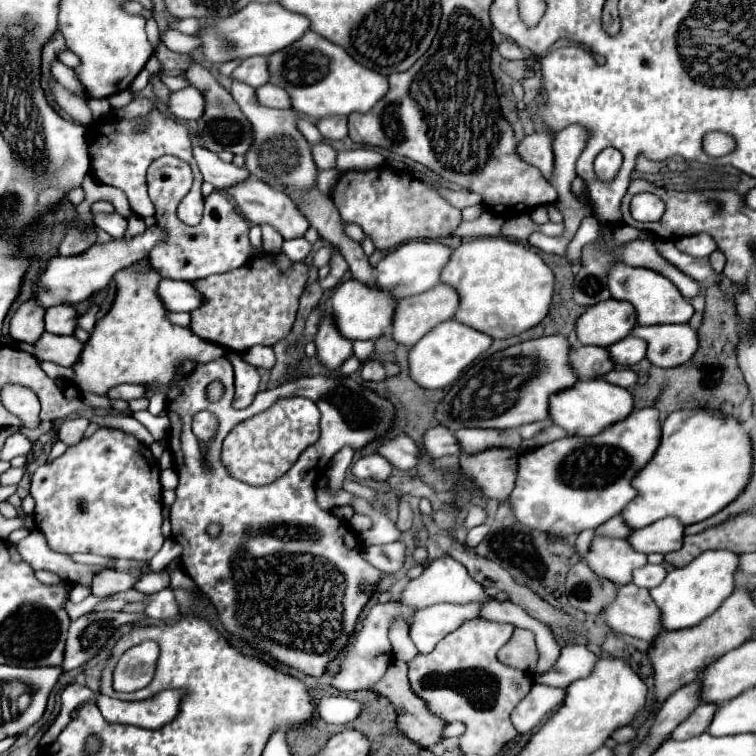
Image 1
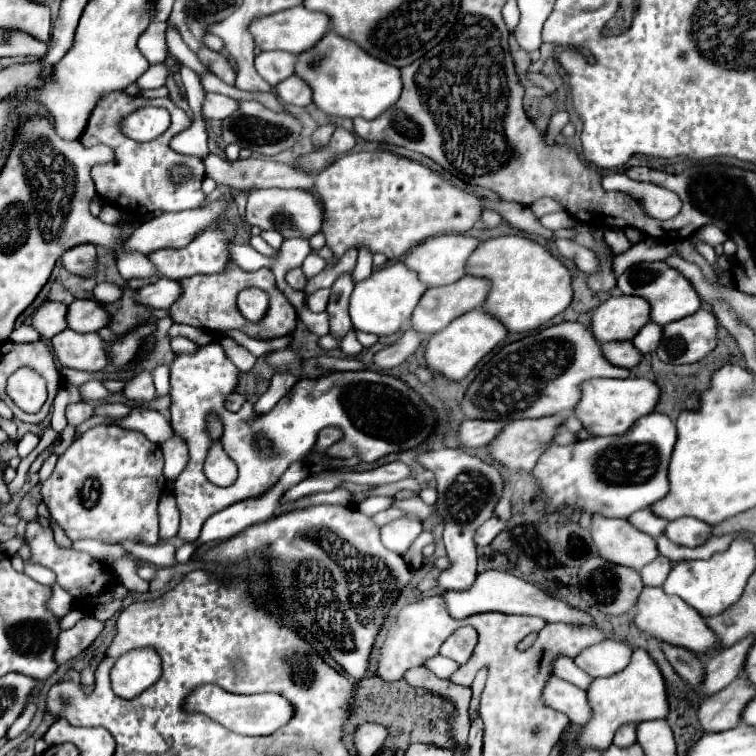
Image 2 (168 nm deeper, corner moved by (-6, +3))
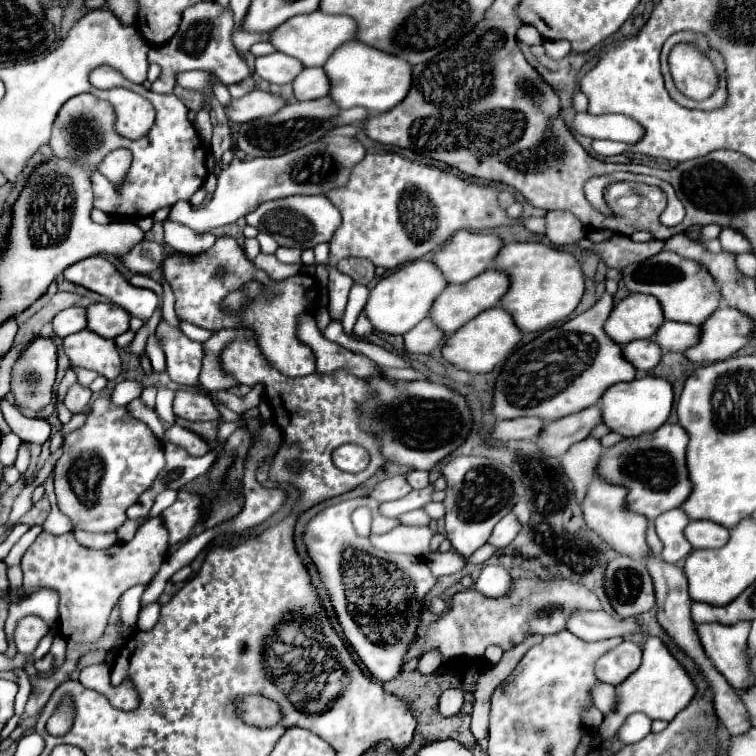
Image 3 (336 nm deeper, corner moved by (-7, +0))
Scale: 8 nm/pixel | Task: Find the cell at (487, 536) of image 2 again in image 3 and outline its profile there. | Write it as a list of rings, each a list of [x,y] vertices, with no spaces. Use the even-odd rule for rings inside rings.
[[[508,514],[508,516],[504,516],[496,526],[494,526],[494,530],[492,530],[492,538],[488,540],[488,544],[492,544],[492,546],[496,546],[496,548],[504,548],[504,546],[508,546],[512,540],[514,540],[514,536],[520,532],[520,522],[516,520],[516,516],[514,514]]]

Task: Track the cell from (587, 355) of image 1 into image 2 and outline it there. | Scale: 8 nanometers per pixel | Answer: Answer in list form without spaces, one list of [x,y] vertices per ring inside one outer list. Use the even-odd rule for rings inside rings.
[[[611,341],[611,343],[601,343],[603,355],[607,357],[607,361],[611,361],[617,367],[635,367],[641,363],[643,353],[639,353],[639,349],[631,343],[631,341]]]

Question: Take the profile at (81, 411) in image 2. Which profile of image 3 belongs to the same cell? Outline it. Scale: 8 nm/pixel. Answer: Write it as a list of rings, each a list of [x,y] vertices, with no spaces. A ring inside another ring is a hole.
[[[74,384],[66,398],[64,398],[64,406],[72,412],[72,414],[80,414],[88,404],[90,404],[90,398],[92,398],[92,390],[90,388],[82,388],[80,384]]]

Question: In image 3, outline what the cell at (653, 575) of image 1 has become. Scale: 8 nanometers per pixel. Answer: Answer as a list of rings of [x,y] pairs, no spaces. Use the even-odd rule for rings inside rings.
[[[680,508],[668,510],[668,512],[660,514],[660,518],[654,518],[652,522],[654,522],[658,538],[664,544],[664,554],[668,554],[668,556],[662,556],[664,562],[678,564],[692,552],[692,546],[688,544],[688,540],[682,534],[682,530],[688,526],[690,520]]]

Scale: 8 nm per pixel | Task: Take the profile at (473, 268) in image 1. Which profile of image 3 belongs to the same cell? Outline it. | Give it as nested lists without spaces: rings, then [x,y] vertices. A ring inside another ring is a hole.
[[[540,242],[504,244],[494,258],[492,268],[498,268],[510,280],[510,288],[498,304],[508,310],[522,332],[540,332],[566,320],[584,294],[584,276],[578,260],[564,250],[550,248]]]

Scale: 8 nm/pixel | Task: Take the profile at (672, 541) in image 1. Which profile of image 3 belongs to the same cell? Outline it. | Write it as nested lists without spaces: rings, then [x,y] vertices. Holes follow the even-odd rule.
[[[694,520],[684,528],[684,536],[688,538],[688,542],[692,544],[694,550],[712,550],[712,548],[720,548],[728,542],[728,528],[718,526],[714,522],[708,520]]]

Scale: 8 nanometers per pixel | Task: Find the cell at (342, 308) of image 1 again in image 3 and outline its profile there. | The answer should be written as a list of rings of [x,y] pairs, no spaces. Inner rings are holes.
[[[416,260],[404,264],[394,274],[382,278],[370,292],[370,298],[364,306],[364,314],[370,320],[372,328],[384,334],[406,334],[416,326],[416,322],[424,320],[430,312],[436,296],[446,288],[446,280],[442,272],[430,260]]]

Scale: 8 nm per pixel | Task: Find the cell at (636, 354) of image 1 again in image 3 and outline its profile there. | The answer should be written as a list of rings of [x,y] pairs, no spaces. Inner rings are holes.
[[[666,320],[654,336],[654,342],[662,348],[662,352],[684,352],[698,342],[698,336],[700,326]]]

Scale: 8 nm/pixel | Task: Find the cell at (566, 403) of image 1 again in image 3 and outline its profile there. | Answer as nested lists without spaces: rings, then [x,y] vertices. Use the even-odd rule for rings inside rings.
[[[644,376],[640,380],[610,386],[602,394],[598,404],[602,408],[602,422],[612,432],[620,436],[638,436],[638,434],[660,428],[668,420],[670,410],[672,410],[672,400],[674,400],[674,392],[672,392],[670,382],[656,376]]]

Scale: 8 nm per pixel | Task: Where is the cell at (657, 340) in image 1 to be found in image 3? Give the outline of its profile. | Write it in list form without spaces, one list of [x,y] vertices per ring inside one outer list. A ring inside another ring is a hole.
[[[718,308],[706,318],[700,342],[684,350],[690,362],[718,362],[730,358],[752,340],[752,320],[734,308]]]

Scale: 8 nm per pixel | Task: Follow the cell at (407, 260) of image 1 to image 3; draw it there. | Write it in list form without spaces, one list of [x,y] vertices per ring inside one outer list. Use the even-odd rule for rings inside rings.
[[[458,230],[446,246],[432,256],[432,262],[442,270],[444,278],[448,278],[448,284],[464,284],[492,264],[500,246],[502,242],[494,234]]]

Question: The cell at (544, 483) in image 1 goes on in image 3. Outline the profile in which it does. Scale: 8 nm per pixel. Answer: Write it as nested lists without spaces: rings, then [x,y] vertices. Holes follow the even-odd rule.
[[[666,422],[654,430],[654,434],[624,438],[622,442],[606,448],[598,460],[596,476],[608,484],[624,486],[628,490],[628,498],[624,500],[628,510],[636,510],[636,514],[644,514],[652,520],[666,510],[678,508],[690,494],[692,484],[688,482],[686,470],[686,446],[688,434],[684,428],[680,424]]]

